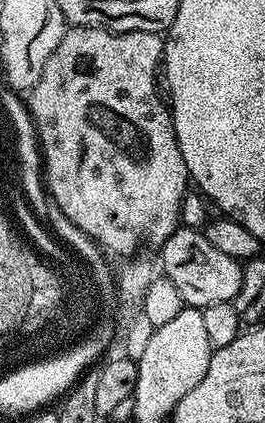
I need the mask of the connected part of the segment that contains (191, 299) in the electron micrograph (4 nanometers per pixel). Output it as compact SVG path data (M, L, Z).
M176 228L163 241L161 250L162 273L169 280L173 280L188 307L202 308L209 304L234 302L241 292L244 263L226 252L221 252L221 248L209 242L206 233L195 228Z

